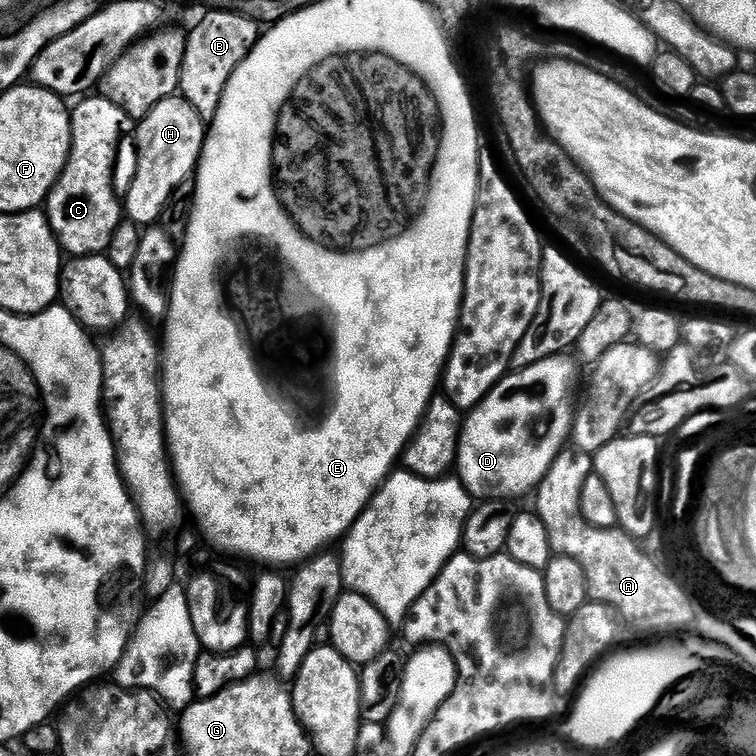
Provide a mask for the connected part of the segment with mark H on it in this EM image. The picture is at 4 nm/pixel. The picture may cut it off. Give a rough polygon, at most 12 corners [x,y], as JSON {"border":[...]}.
{"border":[[177,94],[135,128],[126,216],[152,226],[195,173],[206,122]]}

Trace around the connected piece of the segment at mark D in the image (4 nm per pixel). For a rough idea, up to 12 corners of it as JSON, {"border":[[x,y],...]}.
{"border":[[577,361],[509,371],[456,463],[484,502],[535,493],[573,431]]}

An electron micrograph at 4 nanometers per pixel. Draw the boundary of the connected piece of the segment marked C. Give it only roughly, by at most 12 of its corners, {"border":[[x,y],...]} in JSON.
{"border":[[102,94],[72,113],[46,201],[65,253],[107,253],[122,222],[116,155],[128,115]]}

